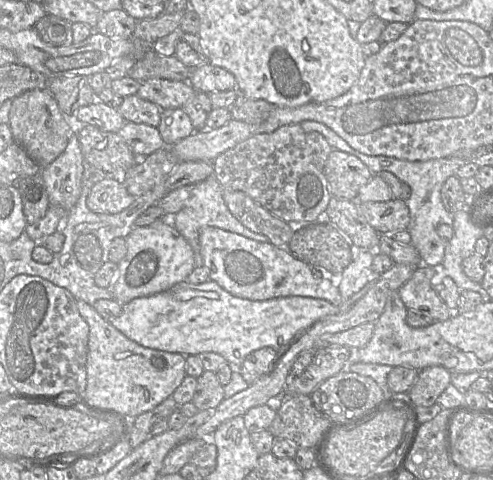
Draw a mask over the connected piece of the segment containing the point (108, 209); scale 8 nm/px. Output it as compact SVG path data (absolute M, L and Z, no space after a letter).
M107 177L93 185L87 198L87 206L96 213L117 214L128 208L135 199L122 180Z

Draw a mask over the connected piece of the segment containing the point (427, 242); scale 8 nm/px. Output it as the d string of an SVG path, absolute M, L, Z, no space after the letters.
M305 120L301 122L305 133L317 131L322 134L333 149L341 150L359 158L373 174L382 171L393 173L402 183L407 183L411 188L411 196L405 201L410 211L410 222L407 231L411 235L411 244L421 257L422 264L428 266L440 265L444 259L446 242L437 233L440 224L453 224L454 214L448 211L441 199L441 188L446 179L455 175L457 170L467 162L473 162L474 154L457 154L448 158L430 159L426 161L400 160L388 156L371 156L363 154L352 148L343 138L323 123Z

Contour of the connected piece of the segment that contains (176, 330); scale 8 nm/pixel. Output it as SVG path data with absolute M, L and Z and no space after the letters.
M186 280L169 290L138 297L122 305L122 314L111 324L141 346L184 356L215 352L235 367L240 367L251 352L263 347L272 347L277 351L300 331L338 312L338 306L320 298L240 298L213 280L201 284L192 284Z

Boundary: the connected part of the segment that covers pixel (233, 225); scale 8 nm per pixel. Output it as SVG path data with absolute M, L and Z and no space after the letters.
M214 174L193 185L186 205L174 216L170 216L170 222L192 247L195 267L204 265L199 241L199 231L204 226L218 227L260 242L270 242L266 235L251 231L230 212L224 201L224 187Z

